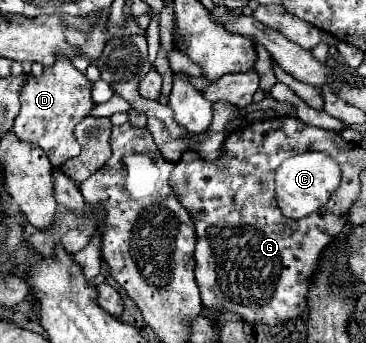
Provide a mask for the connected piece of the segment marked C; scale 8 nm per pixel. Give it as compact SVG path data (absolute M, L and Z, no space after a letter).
M302 154L300 158L284 160L276 170L276 202L286 218L304 218L316 212L340 184L340 168L336 160L322 154Z

